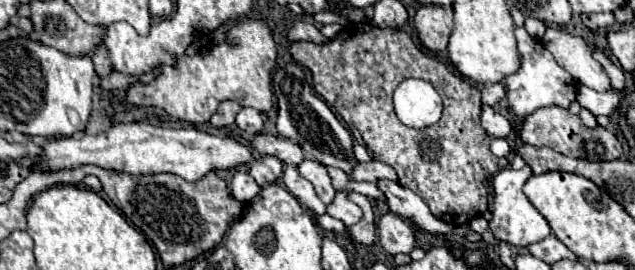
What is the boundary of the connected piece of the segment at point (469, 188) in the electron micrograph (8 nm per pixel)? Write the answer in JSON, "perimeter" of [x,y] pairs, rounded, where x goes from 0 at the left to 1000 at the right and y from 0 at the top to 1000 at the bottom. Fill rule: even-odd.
{"perimeter":[[[581,81],[550,89],[537,111],[537,126],[531,126],[524,148],[515,148],[512,163],[461,156],[455,193],[471,244],[490,259],[493,326],[499,333],[499,348],[506,348],[509,370],[521,385],[540,444],[553,444],[550,459],[565,481],[575,541],[587,563],[587,585],[619,615],[628,644],[628,681],[660,719],[666,748],[676,763],[682,800],[694,807],[704,830],[726,837],[726,830],[739,830],[748,800],[757,800],[767,778],[764,674],[789,622],[786,615],[789,593],[770,556],[770,504],[754,459],[757,341],[751,319],[732,304],[732,289],[726,289],[723,274],[707,267],[701,237],[666,200],[650,163],[641,119],[619,104],[591,104]],[[638,289],[672,296],[691,341],[691,356],[698,363],[698,430],[688,459],[666,481],[631,467],[619,407],[619,333]]]}

